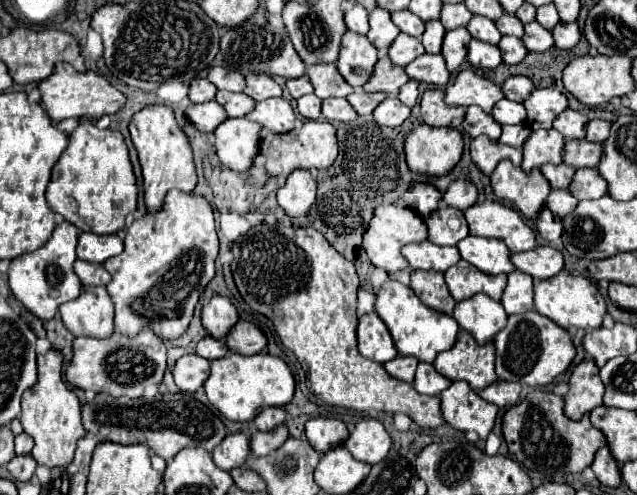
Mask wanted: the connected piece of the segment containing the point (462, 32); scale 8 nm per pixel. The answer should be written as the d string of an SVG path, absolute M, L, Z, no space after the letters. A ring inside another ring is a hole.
M453 29L453 31L445 33L441 53L443 53L445 61L447 61L449 71L455 71L465 61L469 41L471 41L471 35L469 35L467 29Z

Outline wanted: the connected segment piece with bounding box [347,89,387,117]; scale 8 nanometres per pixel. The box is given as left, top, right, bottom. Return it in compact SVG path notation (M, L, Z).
M361 89L353 91L347 101L353 105L353 109L357 111L359 117L365 117L365 115L371 115L375 111L375 107L385 99L387 95L385 93L365 93Z

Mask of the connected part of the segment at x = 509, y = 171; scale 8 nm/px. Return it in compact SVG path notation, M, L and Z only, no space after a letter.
M501 161L491 173L493 193L511 203L525 219L537 221L541 209L545 207L545 197L549 197L551 187L539 169L531 173L521 171L511 161Z

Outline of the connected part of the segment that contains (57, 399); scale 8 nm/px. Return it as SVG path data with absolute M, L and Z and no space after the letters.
M49 351L47 355L39 357L37 365L39 365L39 383L33 389L25 391L19 421L25 433L29 433L35 439L35 447L31 451L35 461L39 465L45 465L47 469L65 467L69 465L69 461L73 461L77 441L85 435L85 427L81 425L81 405L77 395L63 381L61 375L63 355L59 351Z

